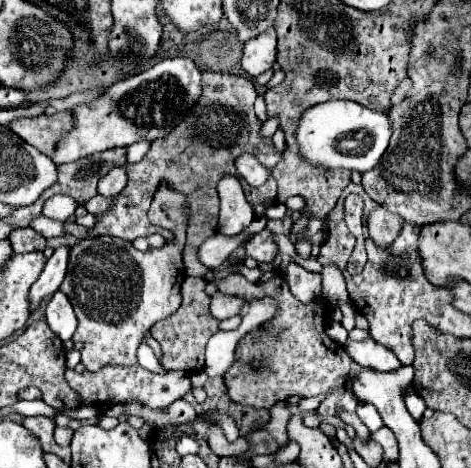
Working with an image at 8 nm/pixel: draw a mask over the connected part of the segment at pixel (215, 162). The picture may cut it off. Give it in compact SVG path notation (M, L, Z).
M205 71L203 81L205 81L205 97L201 97L201 105L197 105L197 109L193 109L193 113L189 113L189 117L185 117L185 121L177 129L173 129L173 133L169 133L161 141L153 141L141 163L125 167L129 177L127 187L115 199L115 207L109 213L97 217L97 225L93 229L95 235L113 235L125 241L133 241L135 237L147 237L157 233L157 227L143 219L147 217L157 185L165 181L169 187L175 187L189 197L191 219L187 229L187 243L183 249L183 263L185 263L185 273L193 277L205 277L205 273L209 271L199 261L199 247L207 237L211 237L217 231L217 221L219 221L217 183L225 175L235 175L241 181L245 197L251 203L255 215L261 217L269 205L277 203L277 183L269 175L269 179L261 187L249 187L249 183L245 183L245 179L237 173L235 159L243 153L251 153L259 159L263 167L275 167L281 159L281 153L275 151L271 139L263 139L259 135L261 121L253 111L253 101L257 97L255 83L241 75L213 73L213 71Z

